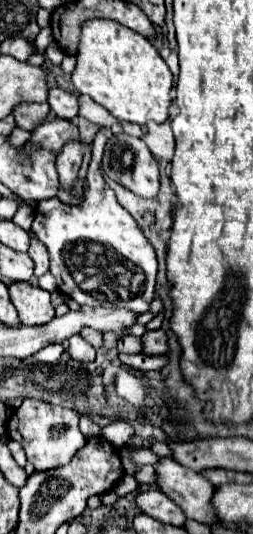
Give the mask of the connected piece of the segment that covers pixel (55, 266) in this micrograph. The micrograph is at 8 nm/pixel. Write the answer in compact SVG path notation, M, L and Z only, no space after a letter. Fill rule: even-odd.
M102 128L102 132L96 136L92 152L91 161L86 174L86 190L84 196L78 204L62 204L58 198L54 200L42 200L38 202L34 210L34 222L32 222L32 232L38 236L38 240L48 248L50 254L50 272L58 280L58 290L70 298L74 298L82 306L110 306L110 308L130 308L138 314L148 312L150 302L154 300L154 290L156 290L156 252L136 220L130 216L128 210L124 210L118 200L114 190L104 182L101 173L101 161L104 151L104 144L110 136L108 128ZM126 278L126 292L112 292L116 286L122 286Z

